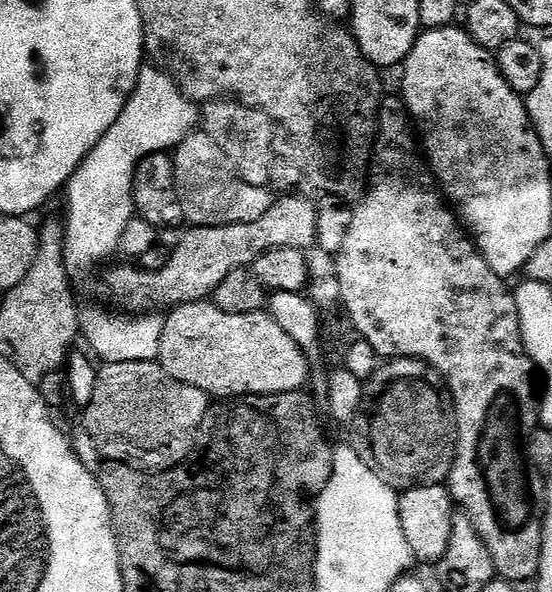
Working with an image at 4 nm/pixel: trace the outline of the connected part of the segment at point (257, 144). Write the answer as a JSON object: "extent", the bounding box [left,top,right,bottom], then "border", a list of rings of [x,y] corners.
{"extent":[201,100,277,186],"border":[[[234,100],[209,102],[201,110],[201,130],[212,142],[218,142],[221,152],[245,184],[267,186],[270,183],[269,168],[273,165],[271,145],[275,142],[277,126],[265,111],[254,110]]]}

